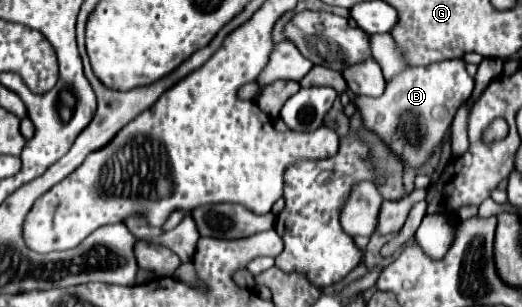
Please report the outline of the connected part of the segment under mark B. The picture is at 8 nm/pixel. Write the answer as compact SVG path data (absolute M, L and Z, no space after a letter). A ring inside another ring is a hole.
M463 59L431 63L427 67L411 67L385 87L381 99L357 97L363 125L381 135L381 139L405 161L405 165L423 165L433 149L441 145L457 109L471 97L475 87Z

